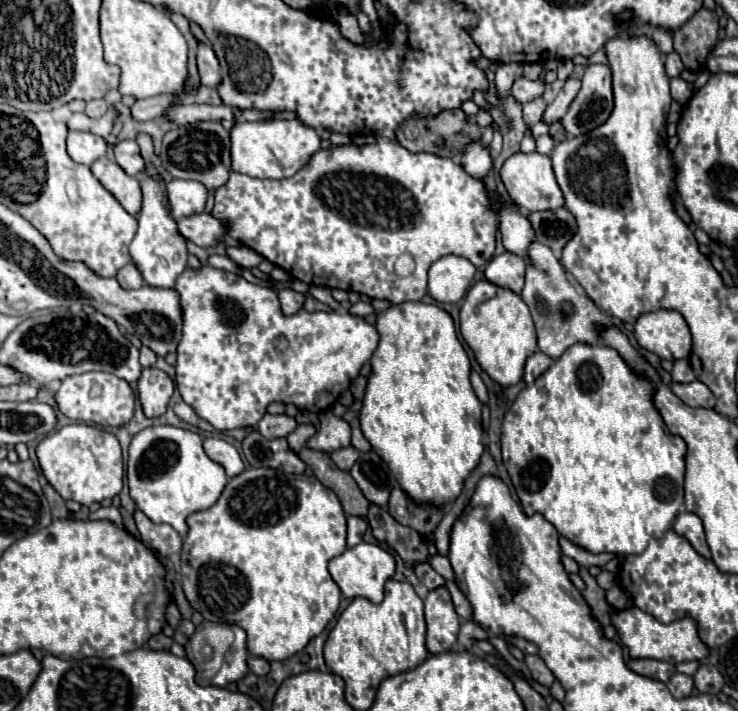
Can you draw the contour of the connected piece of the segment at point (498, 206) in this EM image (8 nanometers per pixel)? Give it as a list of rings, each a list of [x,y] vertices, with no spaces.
[[[489,192],[489,196],[489,206],[499,218],[499,232],[505,250],[527,260],[529,246],[537,240],[529,218],[519,210],[515,202],[505,202],[503,196],[495,196],[493,192]]]

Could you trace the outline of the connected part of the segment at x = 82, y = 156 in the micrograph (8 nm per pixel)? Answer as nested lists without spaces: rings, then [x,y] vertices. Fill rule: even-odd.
[[[69,130],[67,134],[67,154],[79,164],[93,164],[97,158],[105,156],[105,150],[107,142],[101,136],[77,130]]]

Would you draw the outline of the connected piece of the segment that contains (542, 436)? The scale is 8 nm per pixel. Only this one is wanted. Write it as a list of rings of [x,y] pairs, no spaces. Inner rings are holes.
[[[575,344],[575,346],[571,346],[569,350],[563,352],[561,358],[557,358],[553,362],[553,366],[545,374],[541,374],[541,378],[537,378],[531,386],[521,390],[519,396],[515,398],[513,406],[507,410],[507,414],[503,418],[501,452],[503,452],[503,464],[505,464],[509,478],[515,486],[515,492],[519,496],[523,512],[527,516],[533,516],[535,512],[543,514],[555,526],[559,536],[571,540],[573,544],[577,544],[593,554],[599,554],[599,552],[611,552],[611,554],[621,554],[621,556],[641,554],[653,538],[661,538],[661,534],[665,534],[671,528],[671,524],[683,504],[683,474],[685,474],[687,444],[683,438],[673,436],[665,430],[663,418],[653,406],[653,390],[655,388],[647,378],[631,372],[631,368],[617,354],[617,350],[613,350],[605,344],[597,344],[597,346]]]

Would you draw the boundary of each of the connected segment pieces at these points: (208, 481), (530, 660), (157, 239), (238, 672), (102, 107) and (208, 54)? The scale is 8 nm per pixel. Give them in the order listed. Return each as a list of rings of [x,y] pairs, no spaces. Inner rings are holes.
[[[149,426],[137,432],[129,444],[127,484],[131,500],[151,522],[169,524],[185,536],[185,518],[213,506],[227,484],[227,476],[223,466],[205,454],[199,434],[175,426]]]
[[[525,654],[525,664],[527,668],[531,670],[531,676],[535,682],[543,684],[543,686],[551,686],[555,676],[551,674],[551,670],[545,666],[545,662],[539,658],[539,656],[531,656],[531,654]]]
[[[143,172],[141,188],[143,208],[139,212],[139,230],[129,244],[129,256],[149,286],[173,288],[173,278],[177,278],[187,266],[187,242],[177,234],[177,224],[165,206],[165,182],[157,182]]]
[[[231,626],[231,630],[235,634],[235,640],[233,640],[231,648],[225,652],[221,670],[209,680],[209,686],[227,686],[229,682],[237,682],[239,678],[243,678],[247,674],[247,670],[245,670],[247,634],[239,626]]]
[[[89,100],[87,102],[87,108],[85,108],[85,114],[89,118],[101,118],[107,110],[107,102],[105,100]]]
[[[199,44],[197,50],[197,68],[201,74],[201,84],[209,88],[217,88],[221,84],[221,72],[219,72],[219,60],[211,46]]]

